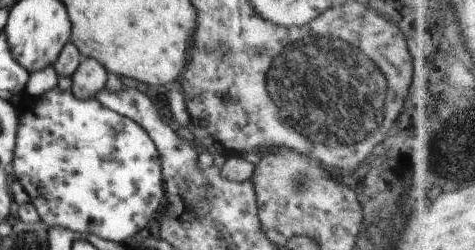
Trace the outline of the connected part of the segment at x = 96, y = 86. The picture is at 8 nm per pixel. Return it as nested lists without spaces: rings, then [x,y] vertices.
[[[81,58],[77,71],[72,75],[71,93],[80,100],[93,100],[106,87],[108,71],[93,58]]]

